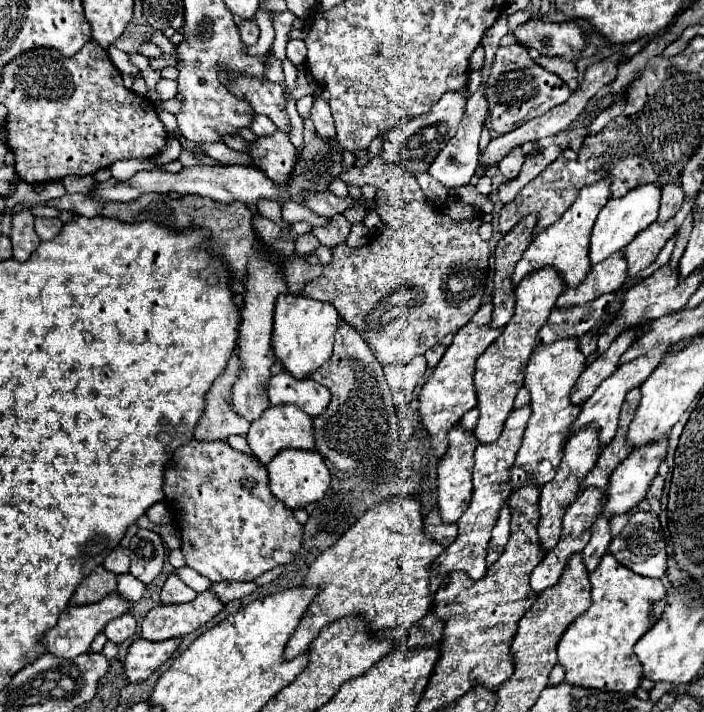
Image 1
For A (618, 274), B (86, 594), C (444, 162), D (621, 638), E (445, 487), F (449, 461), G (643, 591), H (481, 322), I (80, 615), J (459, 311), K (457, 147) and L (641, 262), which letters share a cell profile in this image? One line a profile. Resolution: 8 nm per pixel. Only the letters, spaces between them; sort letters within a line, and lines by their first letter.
A
B
C K
D G
E F
H
I
J
L

